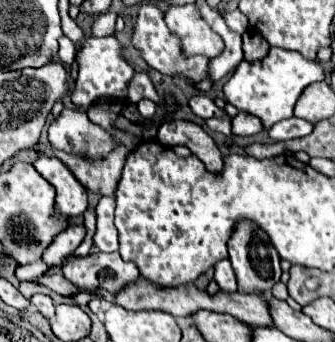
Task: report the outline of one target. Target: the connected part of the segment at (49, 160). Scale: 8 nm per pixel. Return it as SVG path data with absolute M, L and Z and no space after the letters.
M41 156L33 162L35 170L55 186L57 212L67 218L77 218L87 210L87 190L55 156Z

